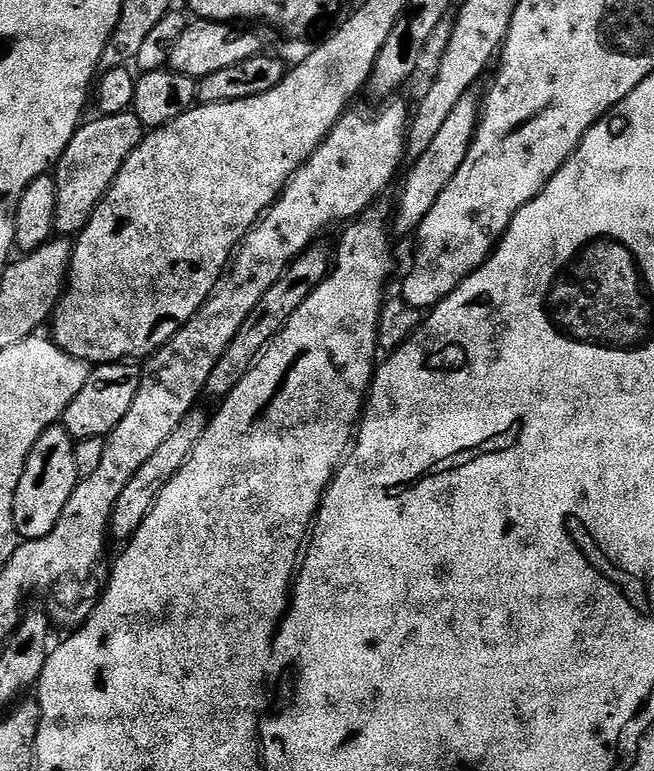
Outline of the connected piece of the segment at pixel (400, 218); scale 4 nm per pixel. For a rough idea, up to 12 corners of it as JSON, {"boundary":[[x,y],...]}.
{"boundary":[[462,94],[405,171],[396,228],[415,233],[458,174],[482,96]]}

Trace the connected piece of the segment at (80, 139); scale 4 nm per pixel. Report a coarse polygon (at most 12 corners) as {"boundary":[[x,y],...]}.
{"boundary":[[130,110],[81,123],[54,165],[53,229],[83,230],[146,135]]}

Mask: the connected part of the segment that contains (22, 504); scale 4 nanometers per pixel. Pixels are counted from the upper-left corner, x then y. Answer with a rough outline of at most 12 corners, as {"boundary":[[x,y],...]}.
{"boundary":[[63,426],[34,442],[14,494],[17,537],[54,530],[78,483]]}

